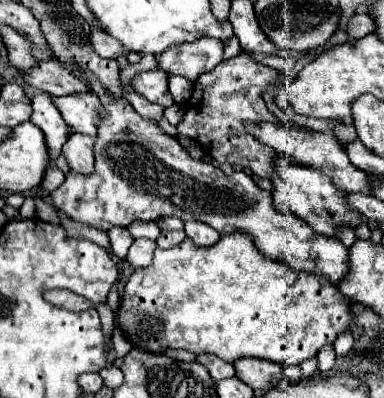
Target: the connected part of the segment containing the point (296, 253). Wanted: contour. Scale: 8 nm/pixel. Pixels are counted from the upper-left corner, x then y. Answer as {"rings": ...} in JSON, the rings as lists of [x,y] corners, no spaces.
{"rings":[[[87,74],[85,82],[91,86],[93,94],[99,96],[99,100],[109,116],[107,116],[107,120],[99,122],[99,134],[97,134],[99,138],[95,142],[95,172],[91,176],[81,176],[77,172],[69,172],[65,182],[55,192],[51,192],[51,202],[61,214],[65,214],[85,226],[97,228],[97,230],[109,230],[113,226],[125,228],[135,220],[157,220],[159,216],[161,218],[177,216],[183,222],[199,220],[199,222],[207,222],[209,226],[213,226],[221,236],[233,234],[233,232],[249,234],[253,238],[255,248],[263,256],[281,260],[297,272],[327,276],[333,286],[337,286],[347,276],[349,252],[337,238],[327,238],[317,232],[311,232],[311,228],[303,220],[299,220],[293,212],[277,210],[273,206],[271,194],[261,190],[251,180],[251,176],[247,176],[243,170],[233,172],[233,174],[225,174],[221,168],[217,168],[213,164],[193,160],[187,154],[187,150],[181,148],[177,138],[167,136],[159,126],[141,118],[127,100],[111,100],[109,94],[103,92],[103,86],[99,84],[99,80],[95,80],[93,74]]]}

